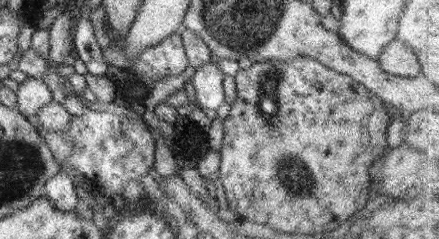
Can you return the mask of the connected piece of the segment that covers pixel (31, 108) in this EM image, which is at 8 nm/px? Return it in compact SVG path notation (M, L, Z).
M27 78L19 83L17 93L18 112L36 120L38 110L53 100L52 90L42 78Z

